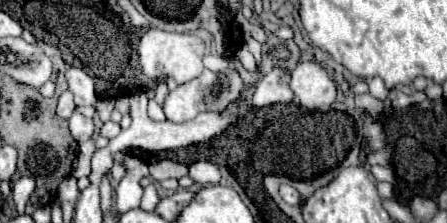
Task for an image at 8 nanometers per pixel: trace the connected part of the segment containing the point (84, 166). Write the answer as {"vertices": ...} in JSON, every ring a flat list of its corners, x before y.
{"vertices":[[87,140,79,146,79,150,75,154,75,160,73,160,73,170,71,170,71,174,75,178,91,174,91,158,93,158,95,150,97,150,97,146,95,146,93,140]]}

